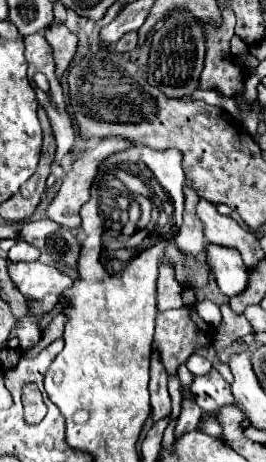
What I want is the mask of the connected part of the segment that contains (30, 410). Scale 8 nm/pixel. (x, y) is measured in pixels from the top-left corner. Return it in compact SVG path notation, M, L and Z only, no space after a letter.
M33 384L23 386L23 406L25 406L25 422L27 424L39 424L47 414L43 396Z

